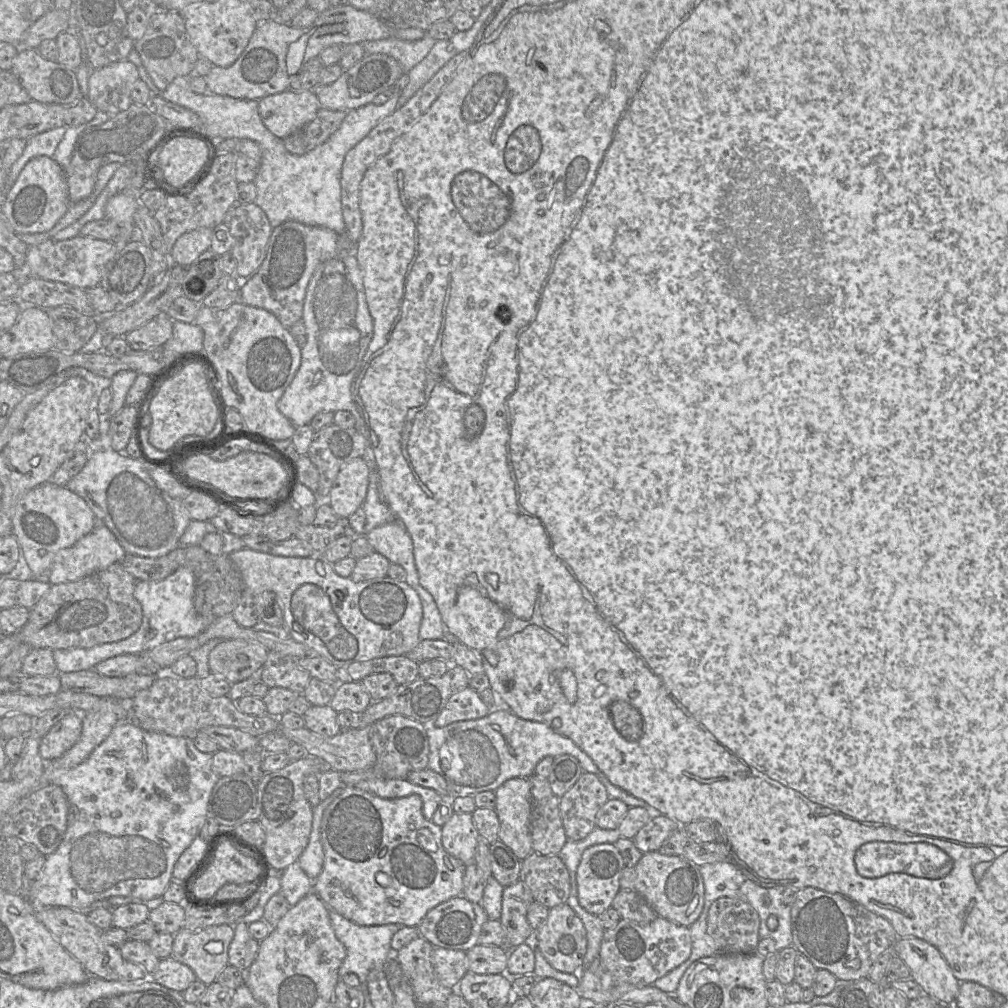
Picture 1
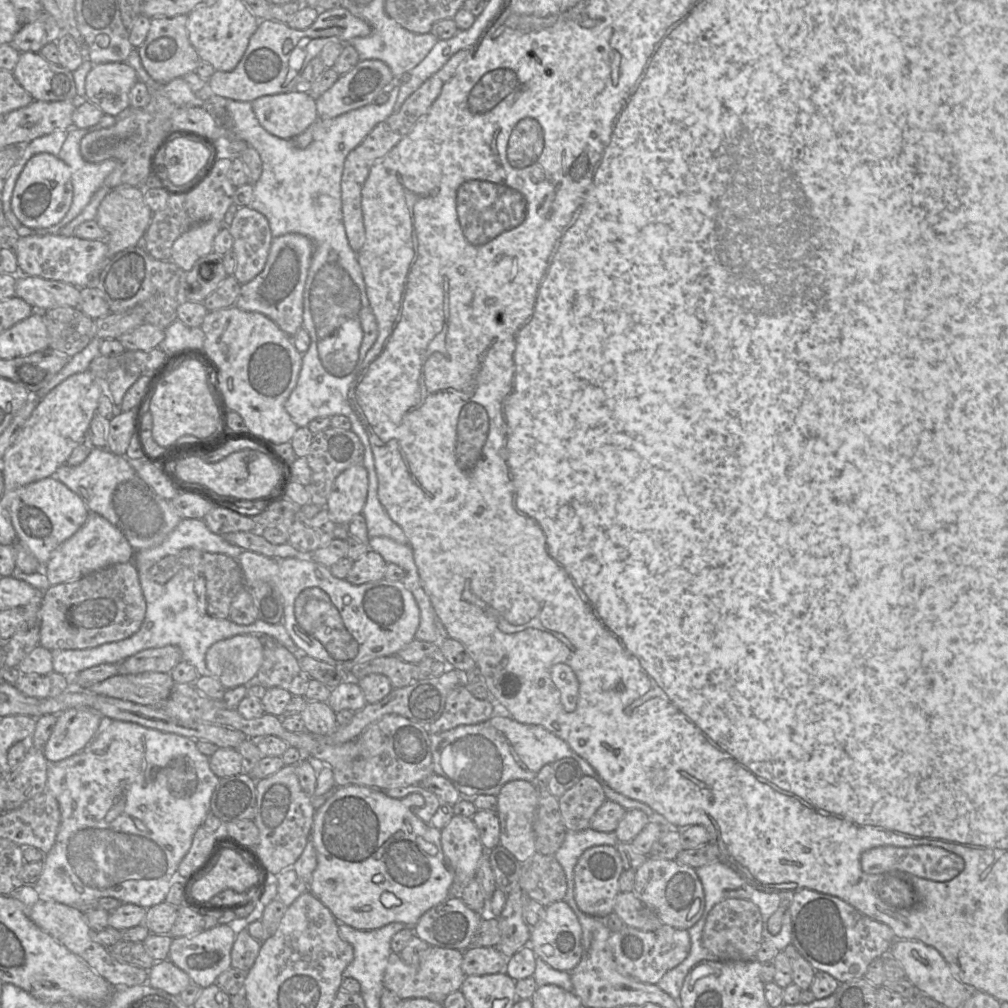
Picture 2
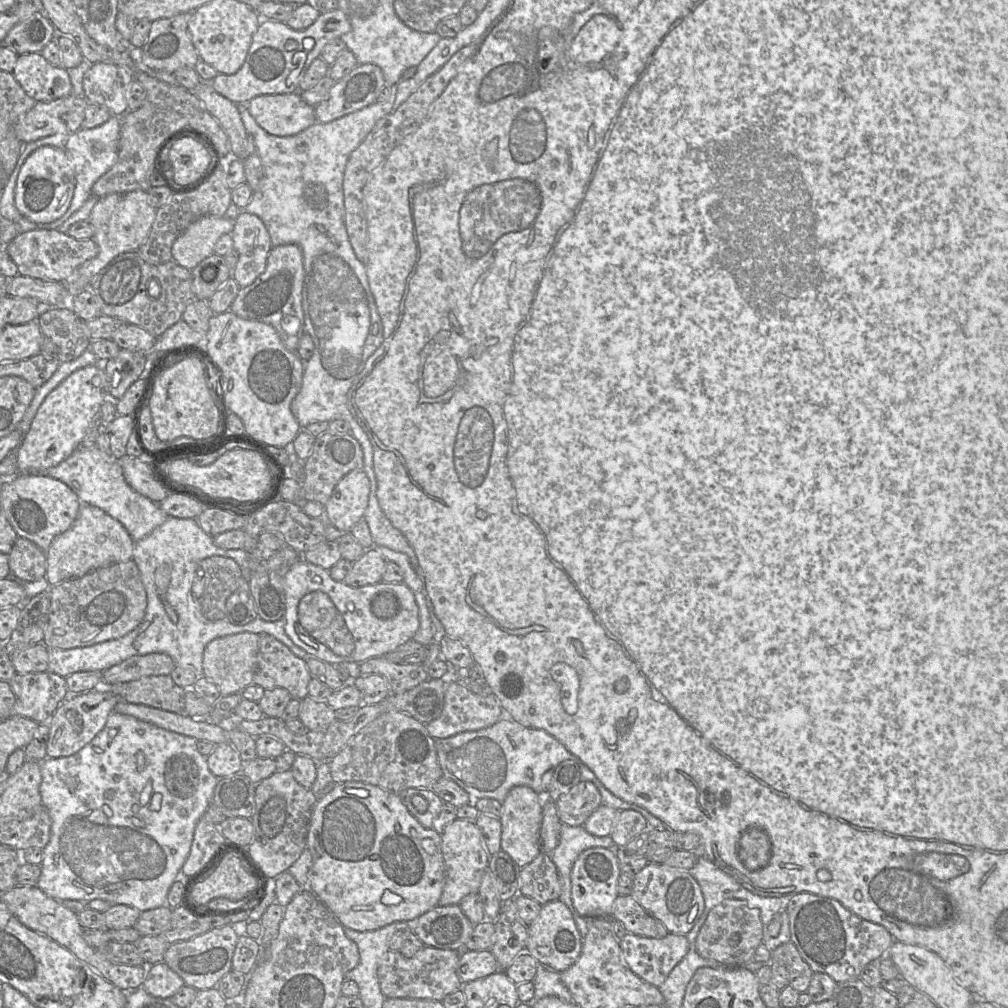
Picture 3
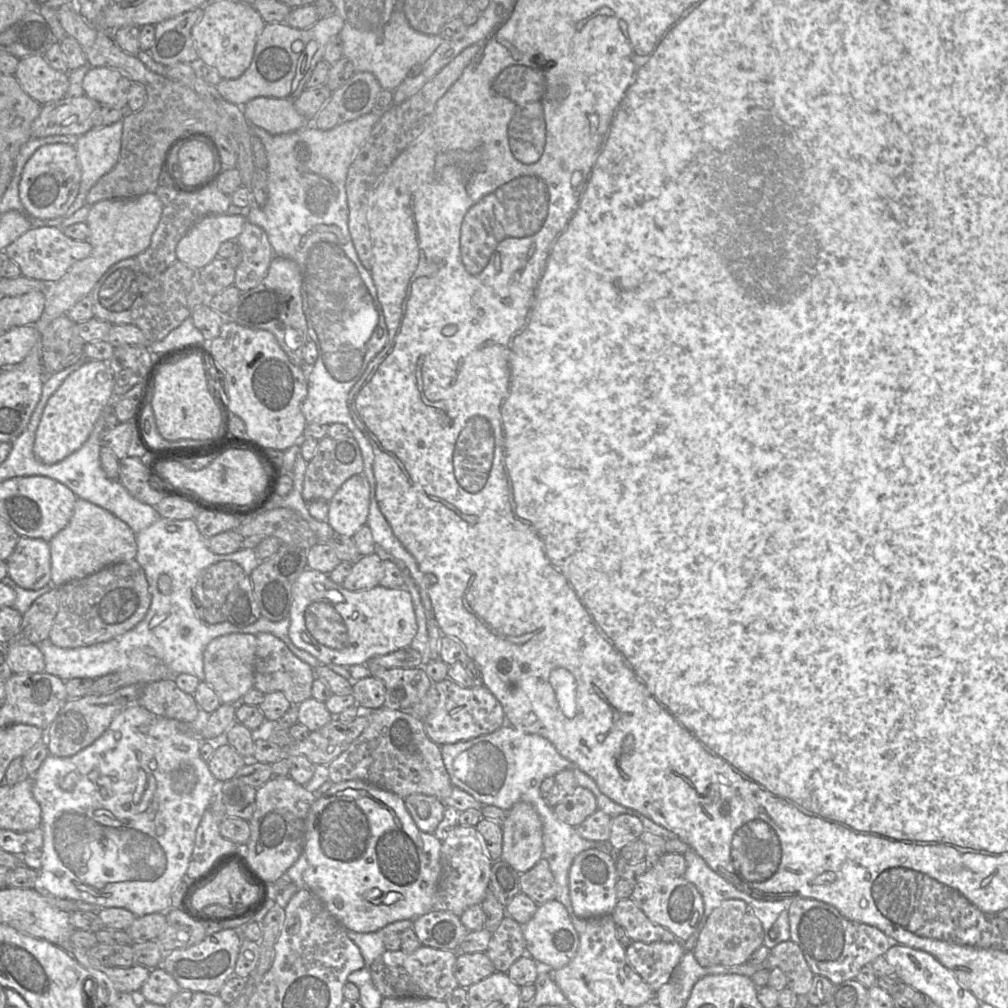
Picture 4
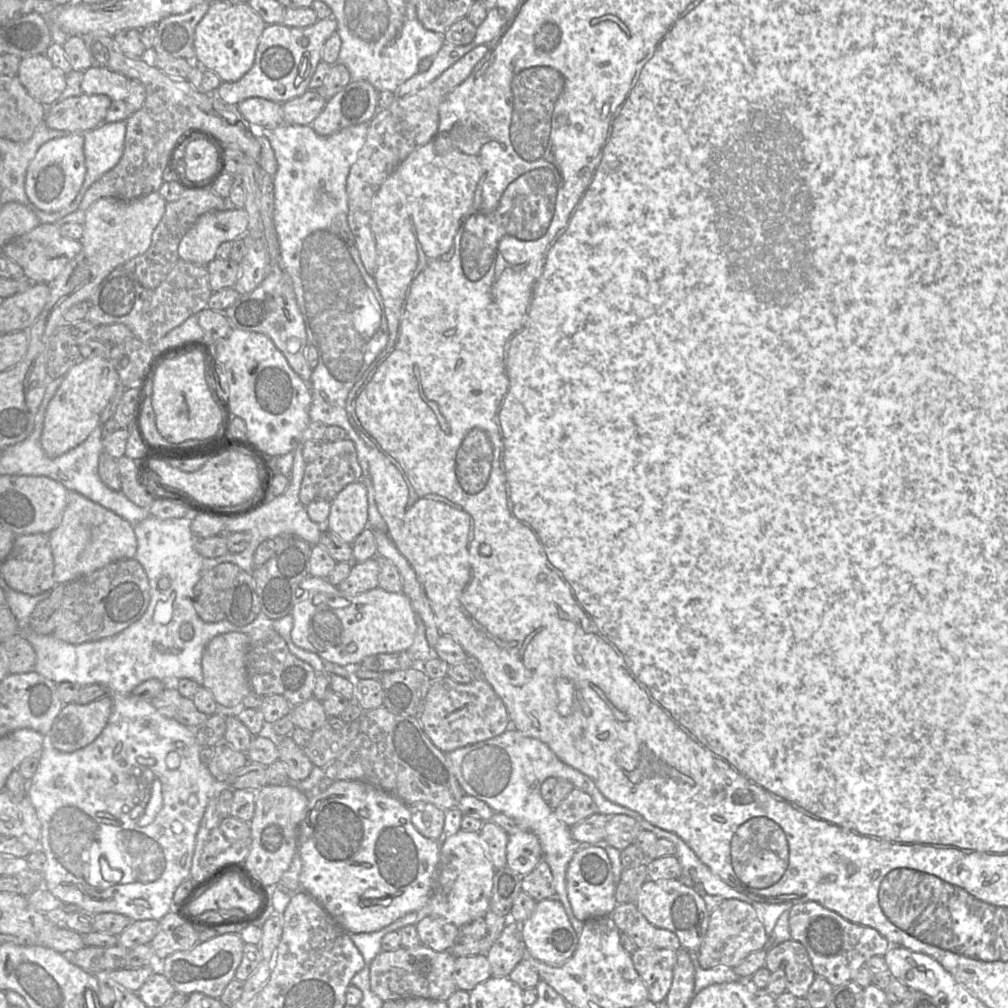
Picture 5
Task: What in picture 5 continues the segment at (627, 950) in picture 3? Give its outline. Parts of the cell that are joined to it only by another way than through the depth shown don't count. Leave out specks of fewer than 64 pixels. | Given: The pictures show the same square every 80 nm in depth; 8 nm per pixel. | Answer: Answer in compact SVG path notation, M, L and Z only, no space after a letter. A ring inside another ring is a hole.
M637 948L631 959L648 990L648 1000L653 1003L665 1000L672 984L677 950Z

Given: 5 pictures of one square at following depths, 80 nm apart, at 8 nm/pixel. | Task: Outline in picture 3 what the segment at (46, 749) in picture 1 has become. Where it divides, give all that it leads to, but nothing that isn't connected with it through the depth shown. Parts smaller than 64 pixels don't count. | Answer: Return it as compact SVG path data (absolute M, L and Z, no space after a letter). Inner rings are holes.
M102 683L91 691L68 695L49 720L47 758L68 757L81 750L104 728L109 715L121 700L120 696L113 694Z

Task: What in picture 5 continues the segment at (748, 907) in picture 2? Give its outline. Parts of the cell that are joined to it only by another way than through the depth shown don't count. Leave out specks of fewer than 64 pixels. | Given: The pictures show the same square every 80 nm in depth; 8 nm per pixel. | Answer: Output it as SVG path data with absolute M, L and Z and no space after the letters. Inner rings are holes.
M739 899L722 901L710 914L707 932L698 950L698 961L702 968L718 965L735 967L749 954L765 948L768 935L755 909Z

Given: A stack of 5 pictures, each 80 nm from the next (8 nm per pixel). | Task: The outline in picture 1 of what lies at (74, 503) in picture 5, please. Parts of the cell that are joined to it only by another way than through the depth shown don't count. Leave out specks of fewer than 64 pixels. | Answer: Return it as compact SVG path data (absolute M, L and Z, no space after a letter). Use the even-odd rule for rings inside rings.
M99 524L69 548L57 553L48 571L51 585L77 581L111 564L120 563L126 552L115 535Z

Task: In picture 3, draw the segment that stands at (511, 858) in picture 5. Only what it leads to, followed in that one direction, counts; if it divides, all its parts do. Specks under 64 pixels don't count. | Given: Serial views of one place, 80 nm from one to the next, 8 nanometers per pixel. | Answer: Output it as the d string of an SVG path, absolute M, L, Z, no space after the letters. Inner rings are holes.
M516 786L502 802L500 822L501 850L506 852L521 868L529 864L541 850L540 827L542 822L543 795L528 786Z

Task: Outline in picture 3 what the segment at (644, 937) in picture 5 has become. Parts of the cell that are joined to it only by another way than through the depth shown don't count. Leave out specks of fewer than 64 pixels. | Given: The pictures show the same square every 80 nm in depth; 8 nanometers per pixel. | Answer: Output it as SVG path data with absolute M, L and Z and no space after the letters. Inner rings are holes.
M618 895L614 901L611 917L619 920L628 933L663 938L669 931L661 921L650 915L632 895Z

